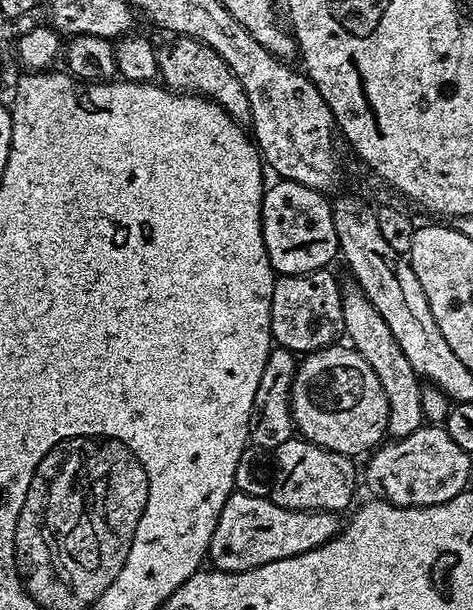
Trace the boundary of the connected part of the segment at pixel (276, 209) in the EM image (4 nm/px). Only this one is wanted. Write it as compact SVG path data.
M280 179L265 190L260 210L262 237L277 276L322 271L332 258L337 258L340 246L338 233L334 233L332 203L324 199L327 198L321 192L289 179Z

